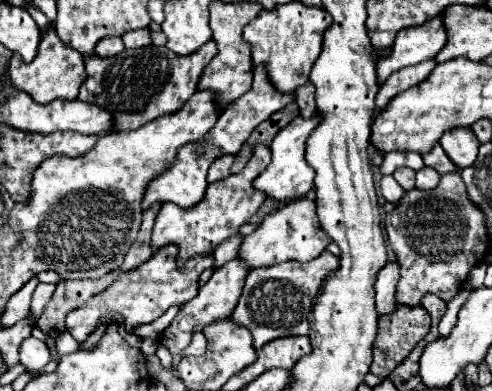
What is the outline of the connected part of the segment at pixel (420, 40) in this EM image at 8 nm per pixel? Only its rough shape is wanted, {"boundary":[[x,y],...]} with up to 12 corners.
{"boundary":[[440,16],[398,32],[376,60],[378,86],[404,66],[436,58],[446,32]]}

